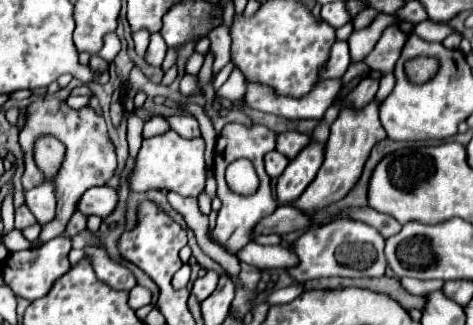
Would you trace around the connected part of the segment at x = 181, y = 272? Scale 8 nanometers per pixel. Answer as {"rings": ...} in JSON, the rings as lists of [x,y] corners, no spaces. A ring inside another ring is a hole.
{"rings":[[[184,263],[184,265],[176,271],[176,275],[172,277],[172,287],[174,287],[174,289],[186,287],[186,285],[188,285],[188,279],[190,279],[190,265]]]}

